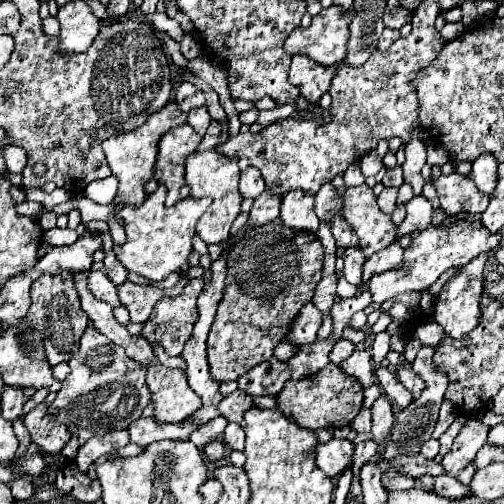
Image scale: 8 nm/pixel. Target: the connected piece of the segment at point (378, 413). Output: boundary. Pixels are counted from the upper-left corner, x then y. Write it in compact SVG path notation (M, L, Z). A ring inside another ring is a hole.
M379 396L375 400L375 404L371 406L371 414L373 414L373 428L371 428L373 440L377 444L383 444L385 438L391 434L391 428L393 428L393 422L395 422L389 400L385 396Z

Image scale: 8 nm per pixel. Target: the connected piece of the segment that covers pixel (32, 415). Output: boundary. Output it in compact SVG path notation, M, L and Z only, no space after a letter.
M39 404L37 408L33 408L23 418L23 426L29 430L33 444L37 444L43 454L57 454L71 438L65 426L51 420L47 404Z

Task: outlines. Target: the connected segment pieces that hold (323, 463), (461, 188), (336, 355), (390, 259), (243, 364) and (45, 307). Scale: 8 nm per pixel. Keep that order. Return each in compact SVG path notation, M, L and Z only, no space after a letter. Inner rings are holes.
M333 438L327 444L317 444L317 466L329 478L341 474L351 464L353 464L353 442Z
M457 172L439 176L439 180L435 180L433 184L437 188L441 208L447 214L481 214L489 204L489 196L481 194L471 178Z
M339 340L333 350L331 350L331 362L333 364L341 364L345 358L349 358L355 350L355 344L349 342L349 340Z
M393 242L393 244L389 244L389 248L383 248L381 252L375 252L363 266L363 282L361 284L365 284L371 274L377 274L377 272L383 272L383 270L391 270L393 266L397 266L403 260L401 254L397 258L397 250L399 248Z
M277 218L249 230L245 240L237 240L227 266L225 294L207 338L209 370L219 382L237 380L249 368L271 360L273 348L283 340L291 320L313 298L323 268L323 246L315 234L289 232Z
M59 272L55 276L45 274L33 282L31 288L31 308L27 312L29 326L39 330L43 336L43 348L47 354L47 362L57 366L59 362L69 362L69 356L77 352L77 340L87 328L87 314L81 310L79 294L75 286L75 278L69 272Z

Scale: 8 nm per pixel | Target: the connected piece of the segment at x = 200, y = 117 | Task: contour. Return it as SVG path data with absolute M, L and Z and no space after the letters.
M205 106L193 108L193 110L189 112L189 126L191 126L197 134L203 136L205 130L207 130L207 126L209 126L209 122L211 122L211 116L209 116L209 112L207 112Z

